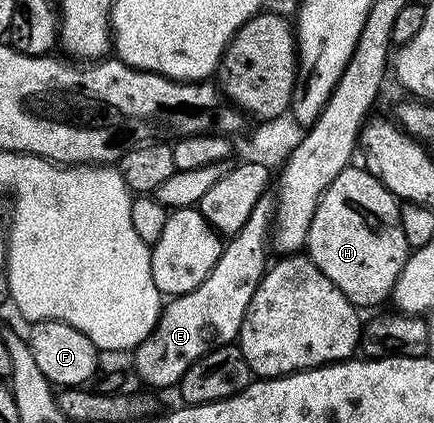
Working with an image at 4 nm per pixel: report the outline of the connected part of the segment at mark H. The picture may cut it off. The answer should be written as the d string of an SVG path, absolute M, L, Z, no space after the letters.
M349 165L322 193L314 221L310 221L306 254L309 259L342 289L342 293L358 309L376 307L392 294L394 285L402 273L404 263L410 254L406 236L400 224L401 204L395 195L385 189L369 171L360 165Z

